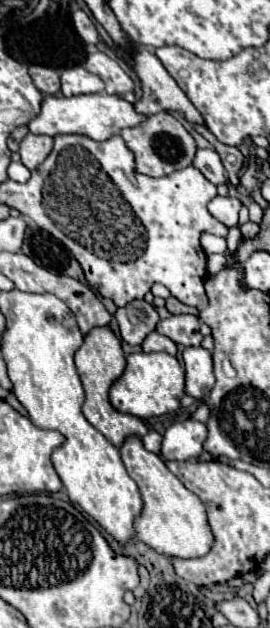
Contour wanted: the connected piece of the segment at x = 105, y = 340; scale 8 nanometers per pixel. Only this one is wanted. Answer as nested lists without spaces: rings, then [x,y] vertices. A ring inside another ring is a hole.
[[[108,326],[104,328],[94,328],[86,338],[84,338],[84,344],[80,346],[80,350],[76,352],[74,356],[76,360],[76,368],[78,368],[78,376],[82,380],[82,386],[84,386],[84,392],[86,392],[86,400],[82,404],[82,414],[86,416],[86,420],[98,428],[116,448],[120,448],[124,444],[124,440],[128,436],[138,436],[142,438],[148,428],[144,426],[144,422],[132,414],[122,414],[118,410],[112,408],[110,400],[108,400],[108,392],[110,392],[110,386],[122,376],[124,372],[124,366],[126,366],[126,358],[124,358],[124,352],[122,352],[122,346],[120,346],[120,340],[112,334],[112,330]]]

